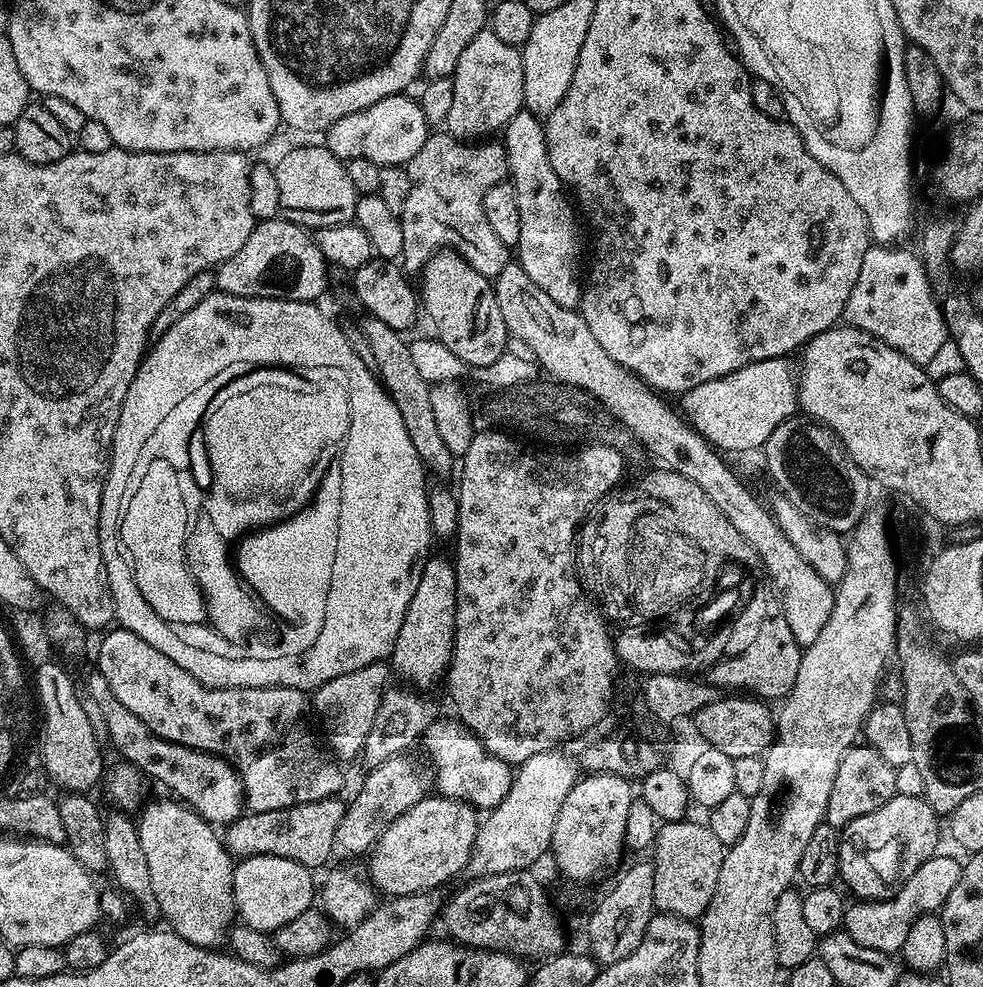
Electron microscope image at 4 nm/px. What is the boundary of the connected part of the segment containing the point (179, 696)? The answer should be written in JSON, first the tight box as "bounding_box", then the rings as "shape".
{"bounding_box":[95,626,344,804],"shape":[[[116,626],[105,631],[100,640],[100,653],[95,667],[110,682],[114,698],[126,706],[148,729],[163,740],[177,742],[200,742],[196,740],[228,740],[226,756],[234,762],[237,772],[268,772],[268,784],[272,788],[296,788],[295,803],[305,804],[315,800],[326,800],[337,795],[344,784],[341,765],[325,749],[320,749],[314,733],[308,729],[304,711],[309,711],[310,700],[298,688],[208,688],[198,678],[191,676],[178,662],[170,662],[162,650],[154,650],[150,642],[142,642],[138,634]]]}

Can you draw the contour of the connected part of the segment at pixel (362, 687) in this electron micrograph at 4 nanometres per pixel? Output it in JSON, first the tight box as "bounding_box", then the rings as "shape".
{"bounding_box":[312,662,389,761],"shape":[[[382,662],[363,667],[362,670],[340,675],[326,682],[312,696],[313,711],[322,718],[327,730],[329,749],[341,761],[357,759],[362,752],[365,738],[372,728],[375,714],[389,683],[389,667]]]}

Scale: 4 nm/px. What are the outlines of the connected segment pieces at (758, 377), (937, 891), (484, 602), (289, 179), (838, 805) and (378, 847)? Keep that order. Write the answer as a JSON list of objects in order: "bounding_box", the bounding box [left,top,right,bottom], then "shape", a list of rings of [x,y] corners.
[{"bounding_box":[683,358,798,453],"shape":[[[784,358],[759,360],[722,378],[714,378],[710,382],[702,382],[702,386],[694,386],[689,392],[683,393],[683,415],[721,453],[763,449],[776,427],[793,419],[798,412],[796,380],[794,372],[788,369],[788,362]]]},{"bounding_box":[843,854,961,954],"shape":[[[937,854],[930,857],[926,862],[922,862],[922,866],[918,866],[918,870],[914,870],[909,880],[899,885],[900,893],[893,900],[857,899],[852,902],[856,904],[849,903],[844,909],[843,931],[848,932],[850,938],[854,938],[854,942],[870,946],[870,950],[889,954],[899,953],[906,942],[906,934],[910,934],[910,926],[914,926],[918,917],[939,913],[944,907],[946,898],[950,898],[950,890],[958,886],[961,867],[961,861],[956,861],[952,856]]]},{"bounding_box":[446,430,626,766],"shape":[[[480,430],[480,431],[477,431],[477,432],[476,432],[476,433],[475,433],[475,436],[473,436],[473,437],[472,437],[472,441],[471,441],[471,442],[470,442],[470,444],[469,444],[469,448],[468,448],[468,449],[466,449],[466,450],[464,450],[464,451],[463,451],[463,452],[462,452],[462,458],[464,458],[464,469],[462,469],[462,470],[461,470],[461,472],[460,472],[460,490],[459,490],[459,488],[458,488],[458,503],[459,503],[459,505],[460,505],[460,509],[459,509],[459,510],[458,510],[458,518],[457,518],[457,519],[456,519],[456,534],[455,534],[455,537],[454,537],[454,545],[455,545],[455,544],[456,544],[456,556],[455,556],[455,555],[454,555],[454,563],[455,563],[455,565],[456,565],[456,641],[455,641],[455,642],[454,642],[454,646],[453,646],[453,647],[452,647],[452,663],[451,663],[451,665],[450,665],[450,667],[449,667],[449,669],[448,669],[448,671],[447,671],[447,673],[446,673],[446,681],[447,681],[447,680],[448,680],[448,692],[449,692],[449,694],[450,694],[450,695],[452,695],[452,704],[453,704],[453,706],[454,706],[454,707],[456,707],[456,712],[457,712],[457,713],[456,713],[456,712],[455,712],[455,715],[456,715],[456,716],[457,716],[457,717],[458,717],[458,719],[459,719],[459,721],[460,721],[460,723],[462,723],[462,724],[464,724],[464,725],[465,725],[465,726],[467,726],[467,728],[469,728],[469,729],[470,729],[470,731],[472,731],[472,733],[473,733],[473,734],[475,734],[475,736],[476,736],[476,737],[478,737],[478,739],[480,739],[480,741],[481,741],[481,742],[482,742],[482,746],[486,746],[486,750],[487,750],[487,751],[488,751],[488,752],[489,752],[489,753],[490,753],[490,754],[494,754],[494,755],[495,755],[495,756],[497,756],[497,757],[498,757],[498,758],[502,758],[502,759],[503,759],[503,760],[504,760],[504,761],[505,761],[505,762],[507,762],[507,764],[511,764],[511,765],[513,765],[513,766],[519,766],[519,765],[521,765],[521,764],[525,764],[525,762],[527,762],[527,760],[529,760],[529,759],[530,759],[530,758],[534,758],[534,754],[538,754],[538,753],[539,753],[539,752],[551,752],[551,751],[553,751],[553,749],[555,749],[555,748],[556,748],[556,747],[557,747],[557,746],[560,746],[560,745],[563,745],[563,744],[560,744],[560,743],[562,743],[562,742],[563,742],[563,740],[568,740],[568,739],[570,739],[570,738],[571,738],[571,736],[580,736],[580,735],[582,735],[582,734],[583,734],[583,732],[588,732],[588,731],[590,731],[590,730],[591,730],[591,728],[592,728],[592,727],[594,727],[594,726],[595,726],[595,724],[600,724],[600,723],[602,723],[602,722],[603,722],[603,720],[604,720],[604,715],[606,715],[606,714],[607,714],[607,712],[608,712],[608,707],[610,707],[610,706],[611,706],[611,704],[612,704],[612,696],[613,696],[613,697],[614,697],[614,685],[615,685],[615,684],[616,684],[616,682],[617,682],[617,679],[618,679],[618,665],[616,665],[616,663],[614,663],[614,661],[613,661],[613,659],[612,659],[612,653],[613,653],[613,652],[615,652],[615,650],[616,650],[616,645],[615,645],[615,643],[614,643],[614,640],[612,640],[612,639],[605,639],[605,634],[604,634],[604,631],[603,631],[603,629],[602,629],[602,628],[600,628],[600,624],[598,624],[598,623],[597,623],[597,620],[596,620],[596,618],[595,618],[595,616],[592,616],[592,613],[590,613],[590,612],[588,612],[588,610],[589,610],[589,609],[588,609],[588,607],[585,607],[585,599],[584,599],[584,597],[583,597],[583,587],[582,587],[582,585],[581,585],[581,584],[580,584],[580,578],[579,578],[579,575],[578,575],[578,572],[577,572],[577,569],[576,569],[576,568],[575,568],[575,567],[574,567],[574,565],[575,565],[575,564],[576,564],[576,552],[575,552],[575,551],[574,551],[574,549],[575,549],[575,548],[576,548],[576,547],[577,547],[577,544],[578,544],[578,529],[579,529],[579,528],[580,528],[580,527],[581,527],[581,525],[583,525],[583,523],[584,523],[584,521],[585,521],[585,519],[586,519],[586,517],[587,517],[587,516],[588,516],[588,515],[589,515],[589,513],[591,513],[591,512],[592,512],[592,511],[593,511],[593,509],[595,509],[595,508],[596,508],[596,507],[597,507],[597,505],[599,505],[599,504],[600,504],[600,503],[601,503],[601,501],[603,501],[603,499],[604,499],[604,497],[605,497],[605,496],[607,496],[607,495],[608,495],[608,493],[609,493],[609,492],[611,492],[611,491],[613,491],[613,489],[615,489],[615,488],[616,488],[616,487],[617,487],[617,485],[619,485],[619,484],[620,484],[620,483],[618,483],[618,482],[619,482],[619,480],[620,480],[620,479],[622,479],[622,478],[623,478],[623,476],[624,476],[624,468],[625,468],[625,469],[626,469],[626,461],[625,461],[625,458],[624,458],[624,455],[623,455],[623,454],[622,454],[622,453],[620,453],[620,451],[619,451],[619,450],[618,450],[618,449],[616,449],[616,448],[611,448],[611,447],[610,447],[610,446],[606,446],[606,445],[605,445],[605,444],[588,444],[588,445],[587,445],[587,446],[580,446],[580,447],[577,447],[577,448],[576,448],[576,449],[575,449],[575,450],[552,450],[552,451],[556,451],[556,452],[543,452],[543,450],[542,450],[542,449],[540,449],[540,448],[531,448],[531,446],[530,446],[530,445],[528,445],[528,444],[531,444],[531,443],[528,443],[528,442],[525,442],[525,441],[524,441],[524,440],[523,440],[523,439],[520,439],[520,438],[517,438],[517,437],[516,437],[516,436],[515,436],[515,435],[512,435],[512,434],[509,434],[509,433],[508,433],[508,432],[507,432],[507,431],[504,431],[504,430],[492,430],[492,431],[496,431],[496,432],[482,432],[482,430]]]},{"bounding_box":[275,143,357,230],"shape":[[[319,143],[305,148],[292,148],[280,161],[275,161],[278,198],[283,219],[302,224],[309,230],[351,224],[356,218],[357,191],[345,161]]]},{"bounding_box":[824,742,896,830],"shape":[[[860,742],[845,752],[842,762],[838,766],[838,774],[834,774],[834,786],[830,786],[830,798],[826,802],[824,820],[829,826],[843,830],[854,818],[862,818],[862,814],[870,814],[878,810],[891,796],[896,795],[896,768],[890,766],[876,750],[868,747],[867,743]]]},{"bounding_box":[367,794,478,898],"shape":[[[439,794],[425,795],[424,799],[410,806],[410,810],[394,818],[394,822],[386,826],[384,833],[372,845],[370,855],[367,857],[369,858],[368,868],[372,871],[372,876],[370,875],[372,887],[377,893],[388,898],[439,889],[441,887],[439,884],[454,879],[459,872],[463,873],[467,869],[477,827],[478,812],[472,805],[463,804],[461,800],[451,800]]]}]

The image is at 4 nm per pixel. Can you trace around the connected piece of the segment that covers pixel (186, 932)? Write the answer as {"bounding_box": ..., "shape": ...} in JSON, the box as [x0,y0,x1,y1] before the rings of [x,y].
{"bounding_box":[138,798,236,950],"shape":[[[174,798],[168,799],[170,800],[149,799],[138,812],[142,851],[146,853],[146,862],[150,865],[150,886],[154,890],[161,917],[172,923],[169,924],[171,931],[177,932],[194,946],[216,950],[225,943],[236,916],[232,873],[234,857],[224,847],[221,833],[213,825],[203,820],[187,804]]]}

